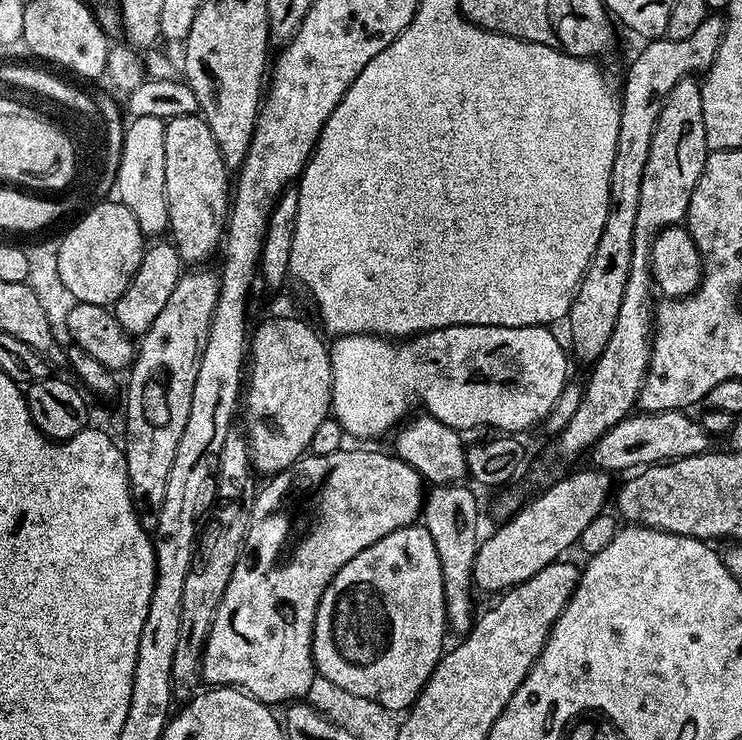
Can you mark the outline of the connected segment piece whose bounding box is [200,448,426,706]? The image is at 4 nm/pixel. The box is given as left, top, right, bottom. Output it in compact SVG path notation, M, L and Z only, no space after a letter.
M356 448L353 452L341 450L334 454L322 454L314 456L305 454L296 460L286 470L275 473L268 485L261 487L256 493L252 521L248 527L248 536L244 539L244 551L234 566L234 574L230 578L230 586L226 586L226 594L222 594L222 602L218 606L218 614L210 626L210 634L206 638L204 656L200 659L200 671L202 680L208 686L231 686L243 688L252 695L255 700L260 700L269 706L283 705L285 702L296 702L304 698L310 689L310 682L317 676L316 663L312 660L312 631L314 630L314 618L318 610L318 602L326 590L326 586L362 550L374 546L386 534L394 534L394 530L406 528L409 524L417 523L421 519L426 495L425 481L414 471L409 464L402 462L395 454L384 452L363 452Z

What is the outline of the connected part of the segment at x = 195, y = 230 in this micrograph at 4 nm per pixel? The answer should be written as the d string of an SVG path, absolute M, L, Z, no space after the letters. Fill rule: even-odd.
M199 114L167 121L164 141L170 240L181 261L193 260L193 265L200 266L217 255L224 239L230 211L230 169L222 162L222 154L218 154L218 142L214 142L210 126Z

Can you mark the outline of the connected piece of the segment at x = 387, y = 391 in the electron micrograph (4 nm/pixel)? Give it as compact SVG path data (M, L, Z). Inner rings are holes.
M451 324L399 342L368 334L337 336L328 349L332 371L331 415L349 437L357 436L360 440L387 437L409 413L416 410L411 408L419 404L427 415L436 419L437 424L445 424L448 428L465 430L485 424L504 434L521 434L543 422L570 380L569 353L552 331L548 326L507 328L489 324Z

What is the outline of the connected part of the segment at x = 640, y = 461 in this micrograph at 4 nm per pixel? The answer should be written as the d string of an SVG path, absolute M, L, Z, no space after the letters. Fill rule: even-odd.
M677 410L674 412L645 412L627 416L618 422L599 442L592 445L591 467L601 472L617 474L629 470L640 470L661 462L680 460L683 456L697 456L710 448L710 437L700 425L699 419L691 420L688 414ZM627 468L632 468L628 469Z

